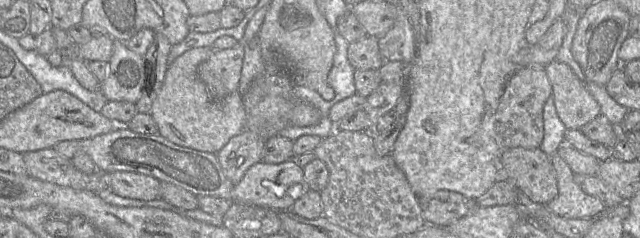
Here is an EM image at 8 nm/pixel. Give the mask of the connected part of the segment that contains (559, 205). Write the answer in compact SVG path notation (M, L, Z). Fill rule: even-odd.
M558 153L550 156L558 181L558 194L547 208L564 218L596 218L605 207L602 202L586 194L574 181L574 173Z

